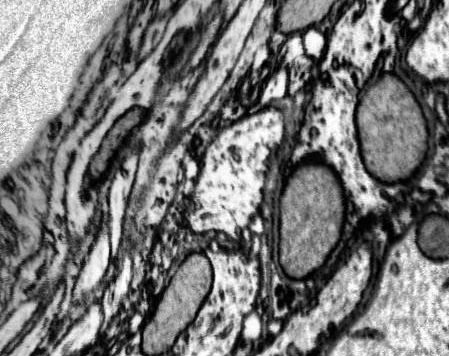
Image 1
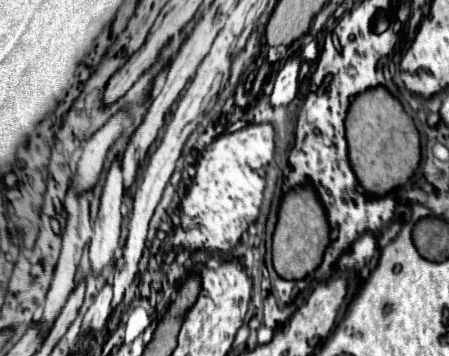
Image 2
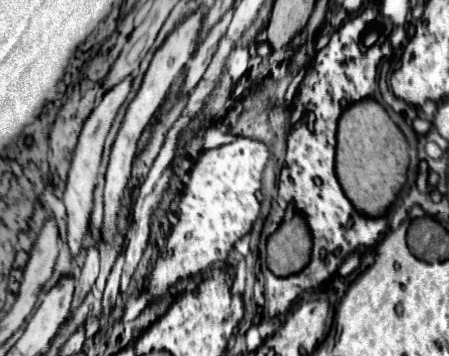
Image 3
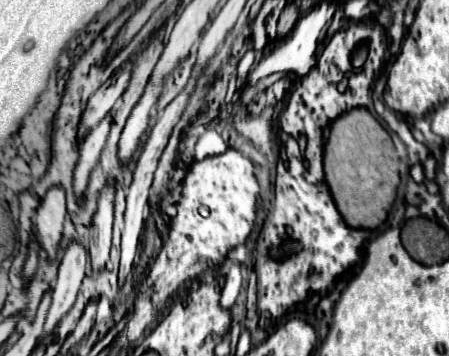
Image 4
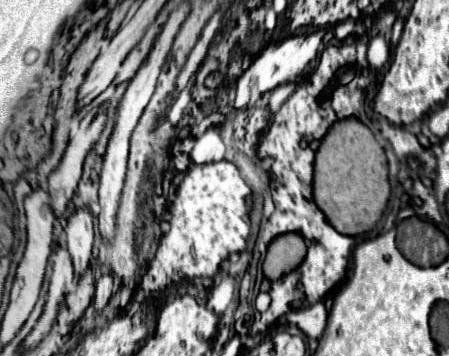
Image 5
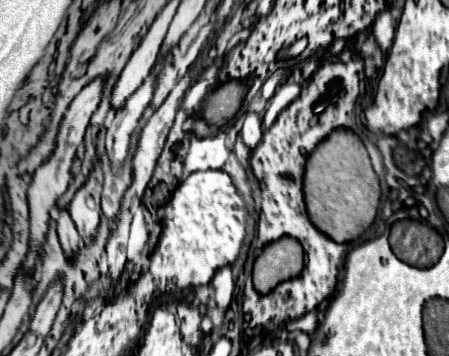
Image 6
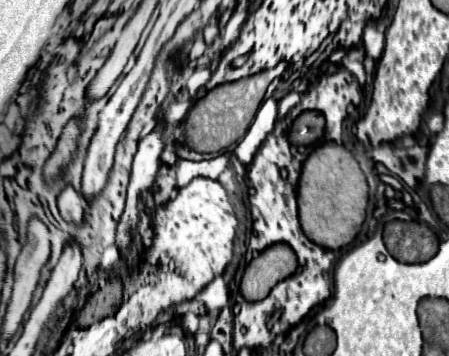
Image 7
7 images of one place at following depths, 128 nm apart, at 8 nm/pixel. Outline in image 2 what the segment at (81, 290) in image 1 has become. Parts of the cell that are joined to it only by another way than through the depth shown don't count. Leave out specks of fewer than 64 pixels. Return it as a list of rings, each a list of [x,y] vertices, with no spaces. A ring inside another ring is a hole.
[[[116,158],[106,176],[106,184],[100,198],[100,212],[94,222],[94,236],[90,242],[90,262],[96,274],[100,274],[102,268],[106,268],[112,262],[114,252],[120,244],[122,198],[124,198],[124,182],[120,172],[120,158]]]

